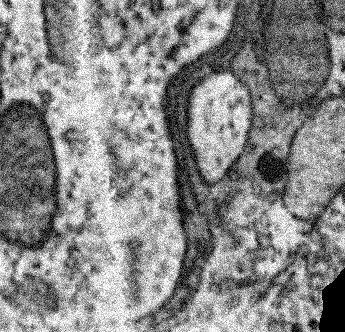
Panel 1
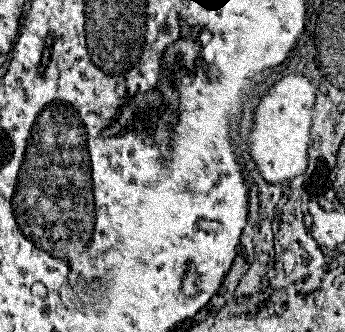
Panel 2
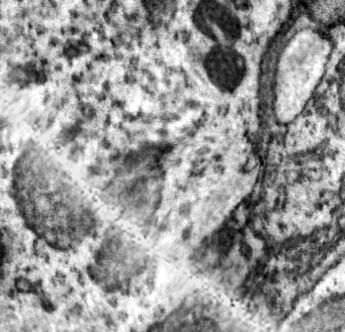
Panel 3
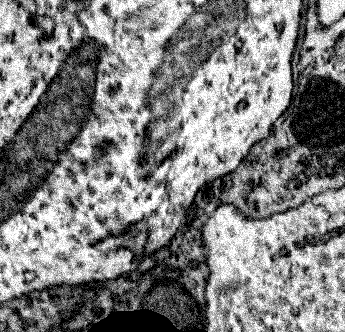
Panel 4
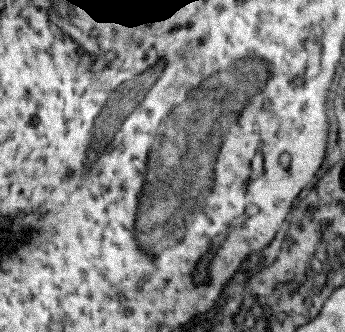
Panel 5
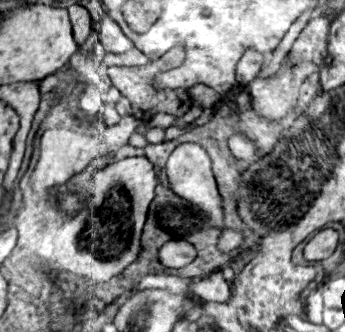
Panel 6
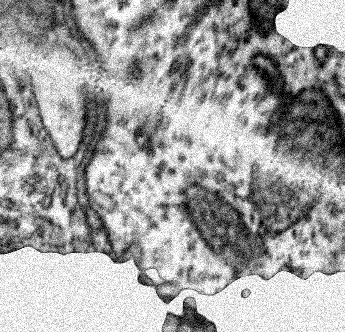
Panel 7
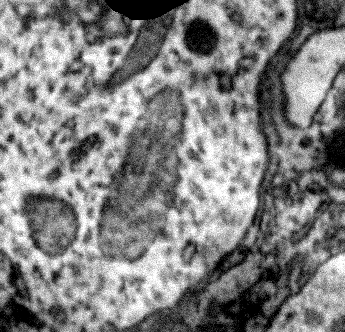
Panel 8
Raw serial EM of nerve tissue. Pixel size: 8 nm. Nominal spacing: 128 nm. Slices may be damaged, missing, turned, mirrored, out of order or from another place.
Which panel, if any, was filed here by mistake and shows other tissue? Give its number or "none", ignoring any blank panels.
6

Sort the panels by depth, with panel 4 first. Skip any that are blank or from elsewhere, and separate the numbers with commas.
4, 5, 8, 3, 7, 2, 1

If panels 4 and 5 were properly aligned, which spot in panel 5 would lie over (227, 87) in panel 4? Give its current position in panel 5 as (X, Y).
(265, 147)

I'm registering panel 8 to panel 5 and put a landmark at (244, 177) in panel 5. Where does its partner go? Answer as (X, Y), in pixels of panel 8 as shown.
(214, 168)

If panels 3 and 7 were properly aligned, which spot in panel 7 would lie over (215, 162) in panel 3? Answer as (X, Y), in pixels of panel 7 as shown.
(117, 170)

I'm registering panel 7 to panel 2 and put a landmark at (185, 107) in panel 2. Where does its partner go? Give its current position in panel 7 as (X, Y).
(188, 78)

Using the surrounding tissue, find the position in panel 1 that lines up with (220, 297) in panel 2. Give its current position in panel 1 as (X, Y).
(181, 292)

